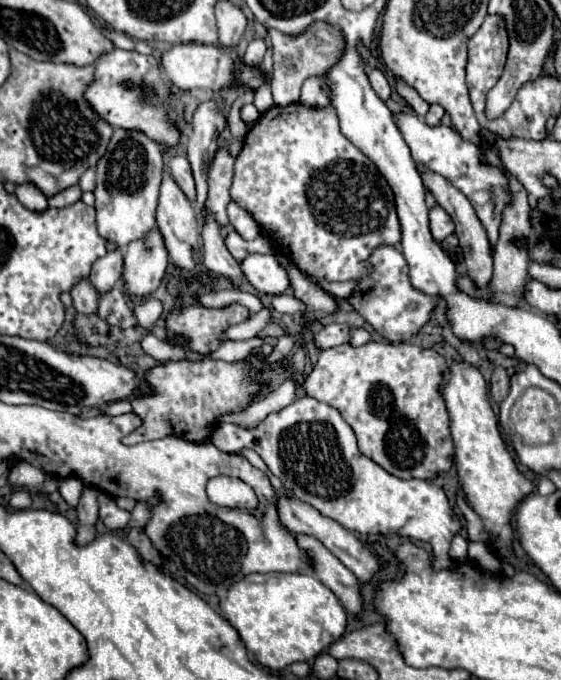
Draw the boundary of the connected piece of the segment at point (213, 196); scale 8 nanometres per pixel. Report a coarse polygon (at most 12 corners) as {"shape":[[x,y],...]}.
{"shape":[[227,145],[215,153],[205,209],[219,227],[229,225],[227,203],[233,163]]}

